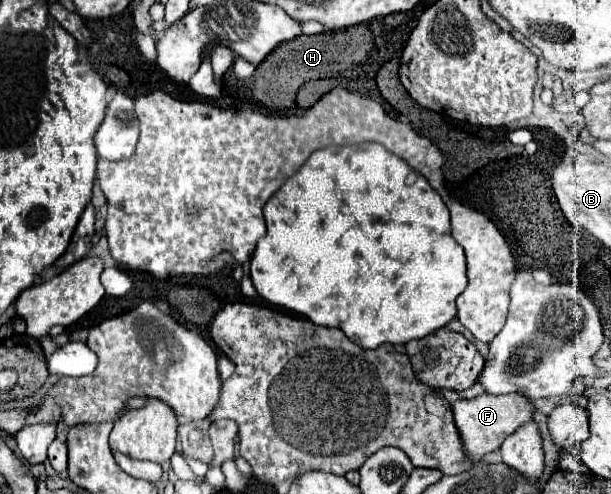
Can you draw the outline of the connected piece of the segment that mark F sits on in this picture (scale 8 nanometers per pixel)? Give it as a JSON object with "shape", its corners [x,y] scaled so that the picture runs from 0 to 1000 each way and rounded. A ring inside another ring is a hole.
{"shape":[[[840,794],[840,798],[787,798],[771,810],[748,810],[741,818],[741,838],[745,838],[745,858],[751,866],[751,879],[758,887],[758,903],[768,927],[787,931],[794,919],[813,911],[830,883],[836,883],[846,866],[856,858],[869,854],[872,846],[872,818],[866,814],[863,802]]]}

